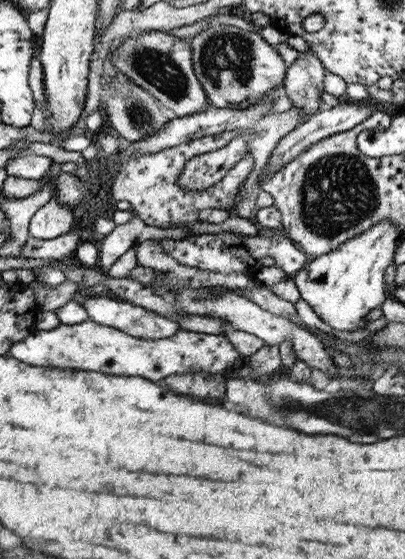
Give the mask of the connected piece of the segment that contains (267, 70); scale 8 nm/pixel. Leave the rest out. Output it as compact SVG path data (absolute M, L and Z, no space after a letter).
M215 23L205 26L188 42L192 71L205 92L209 107L247 108L283 83L287 68L259 32Z

